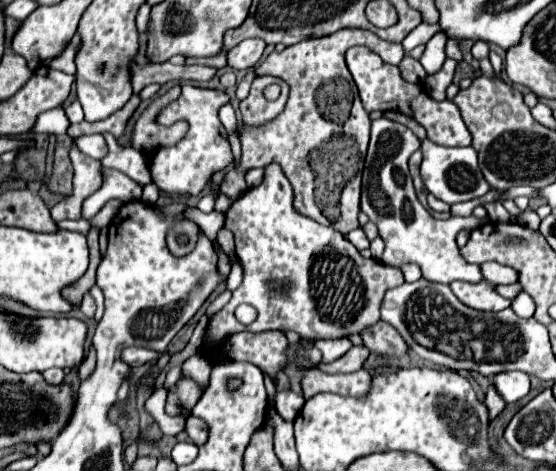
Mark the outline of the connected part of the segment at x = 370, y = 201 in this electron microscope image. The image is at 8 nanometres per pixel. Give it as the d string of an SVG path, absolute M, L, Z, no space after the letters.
M384 118L372 122L370 146L362 172L362 212L366 212L368 218L378 226L380 238L386 244L380 260L392 266L418 264L426 280L440 284L450 284L454 280L484 280L480 266L468 264L456 246L456 234L460 230L474 230L484 220L474 216L436 220L430 216L430 212L420 204L408 172L408 160L416 150L420 150L420 140L410 128Z

